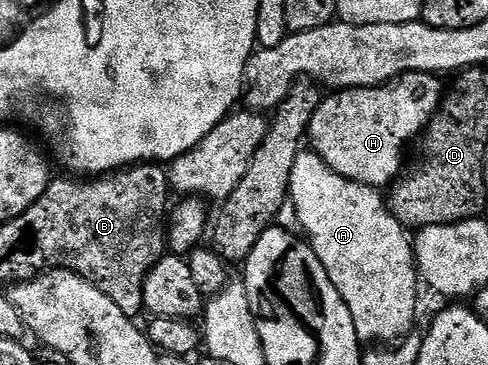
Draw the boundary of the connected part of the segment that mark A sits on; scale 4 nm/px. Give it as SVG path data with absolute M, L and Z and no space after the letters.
M301 152L294 160L294 172L290 172L288 196L291 206L298 212L300 230L306 235L308 245L318 256L322 268L326 268L330 284L338 288L338 296L342 296L346 308L350 308L354 332L358 332L361 343L396 344L413 333L416 282L418 286L414 242L409 231L388 209L385 195L377 187L364 186L334 172L315 152Z

